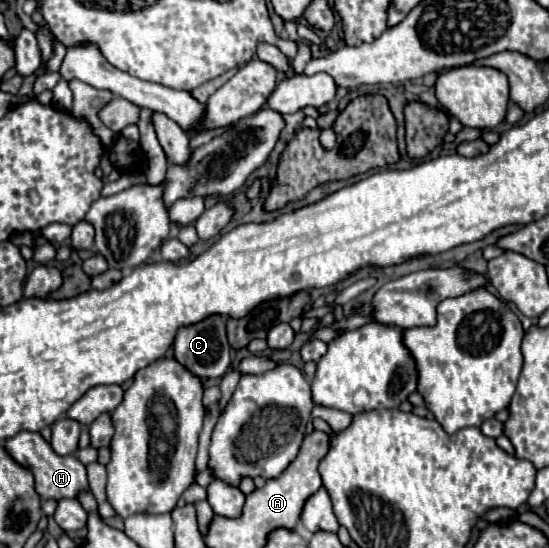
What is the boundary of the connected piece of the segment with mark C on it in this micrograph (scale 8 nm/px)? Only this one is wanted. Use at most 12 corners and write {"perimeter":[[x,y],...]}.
{"perimeter":[[226,317],[178,329],[174,357],[200,379],[230,367]]}

